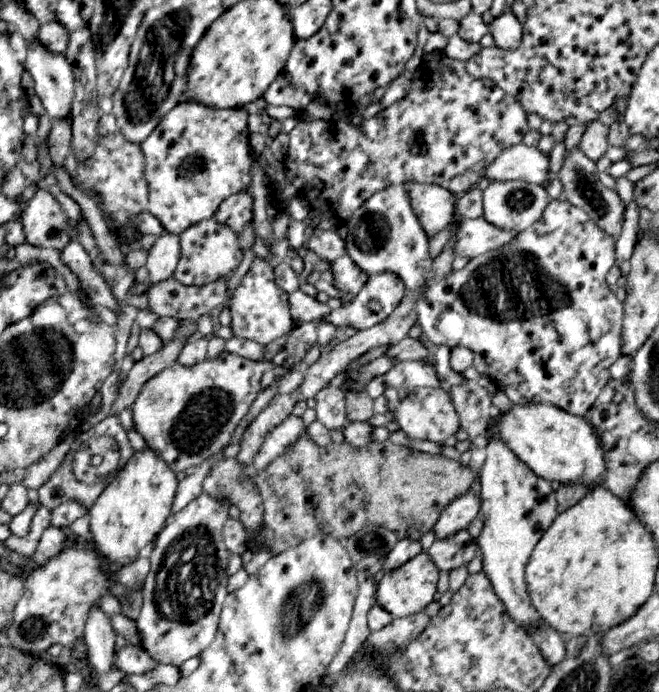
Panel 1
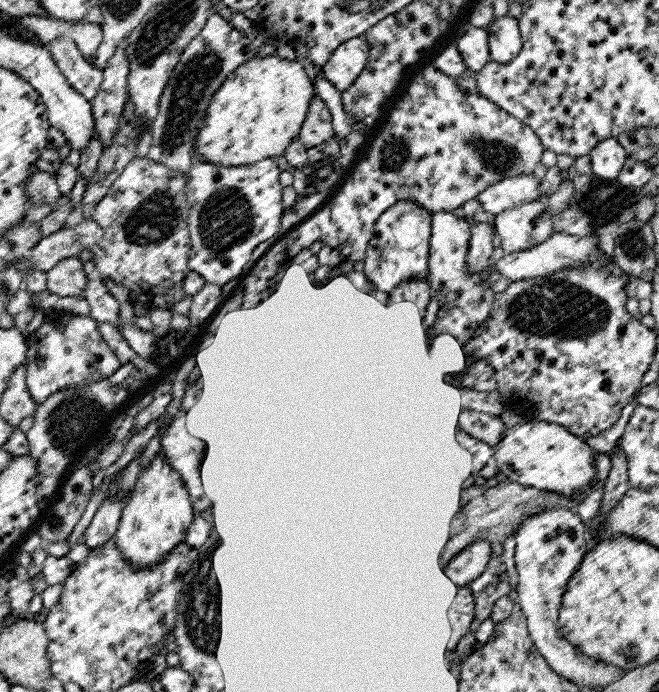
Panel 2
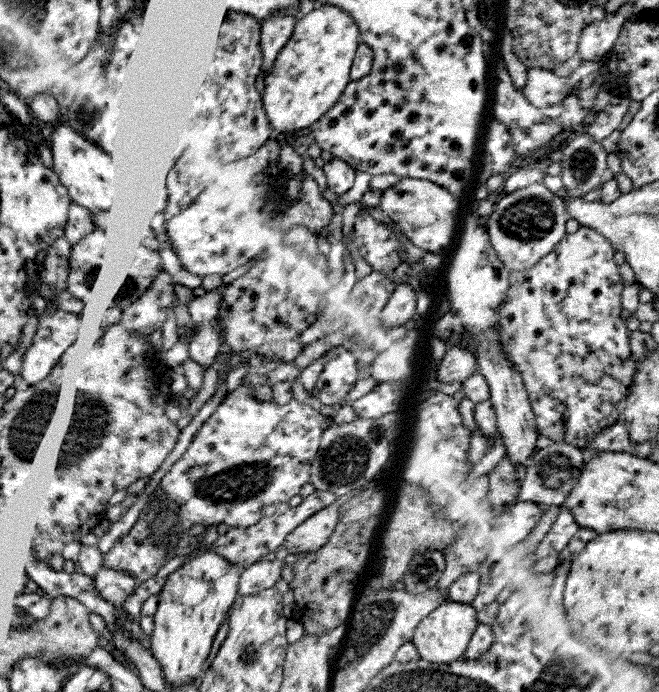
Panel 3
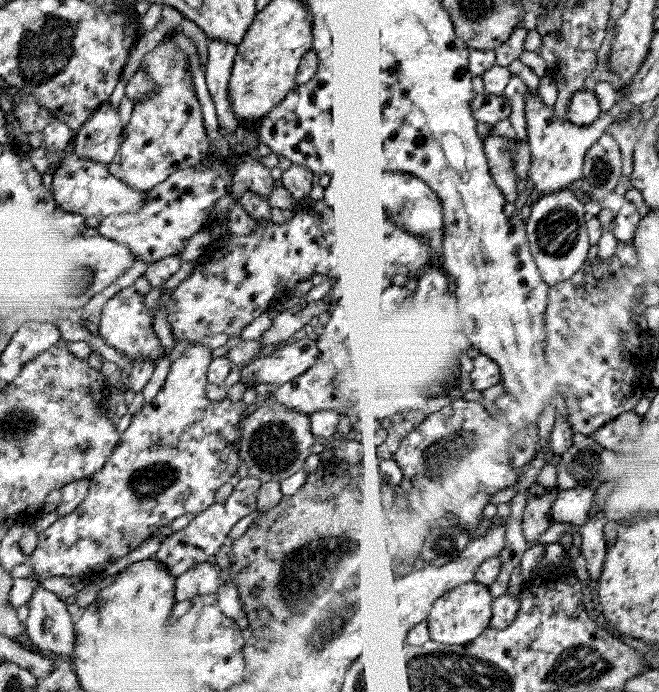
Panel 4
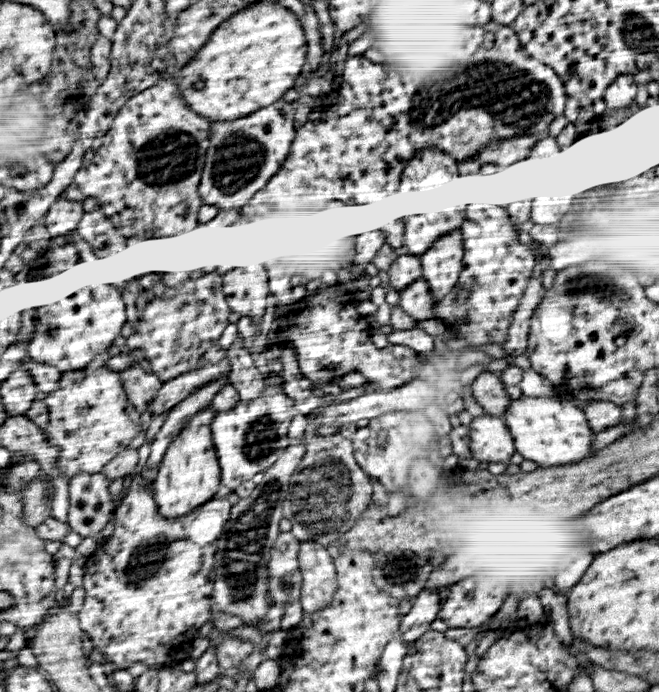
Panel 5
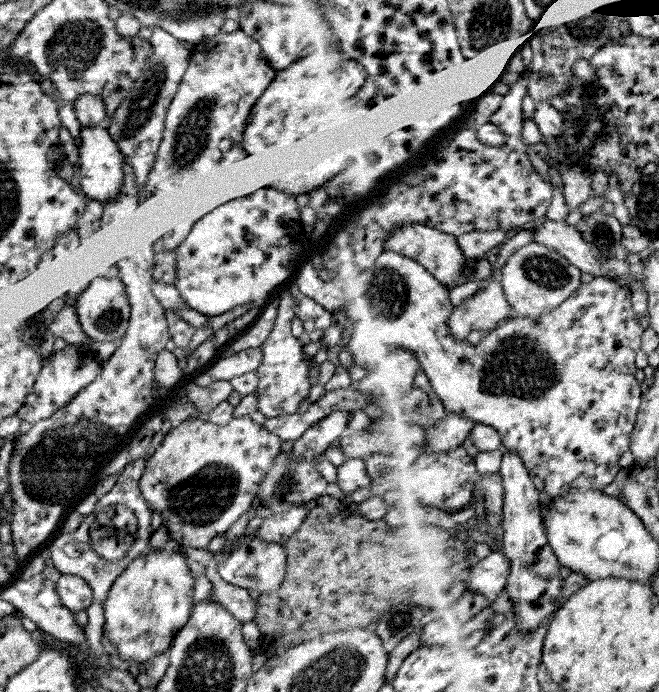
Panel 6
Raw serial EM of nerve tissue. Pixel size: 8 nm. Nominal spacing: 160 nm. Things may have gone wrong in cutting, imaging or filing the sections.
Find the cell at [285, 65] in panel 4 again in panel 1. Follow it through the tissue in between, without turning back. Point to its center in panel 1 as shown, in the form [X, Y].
[247, 47]

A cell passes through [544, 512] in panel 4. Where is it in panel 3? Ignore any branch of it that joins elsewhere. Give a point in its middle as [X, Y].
[501, 478]

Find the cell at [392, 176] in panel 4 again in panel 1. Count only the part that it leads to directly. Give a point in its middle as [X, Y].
[434, 207]

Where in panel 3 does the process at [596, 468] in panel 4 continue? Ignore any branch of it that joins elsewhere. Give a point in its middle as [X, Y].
[551, 471]

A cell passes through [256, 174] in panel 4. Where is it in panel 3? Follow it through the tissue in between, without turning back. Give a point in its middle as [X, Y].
[312, 211]

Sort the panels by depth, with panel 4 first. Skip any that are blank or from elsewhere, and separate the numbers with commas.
4, 3, 6, 1, 2, 5

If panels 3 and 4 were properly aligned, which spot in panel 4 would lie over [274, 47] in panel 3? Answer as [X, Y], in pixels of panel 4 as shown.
[223, 51]

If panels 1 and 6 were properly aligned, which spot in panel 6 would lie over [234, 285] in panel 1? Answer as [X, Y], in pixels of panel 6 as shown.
[257, 361]

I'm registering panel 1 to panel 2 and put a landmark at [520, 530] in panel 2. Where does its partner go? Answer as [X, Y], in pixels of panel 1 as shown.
[491, 500]

